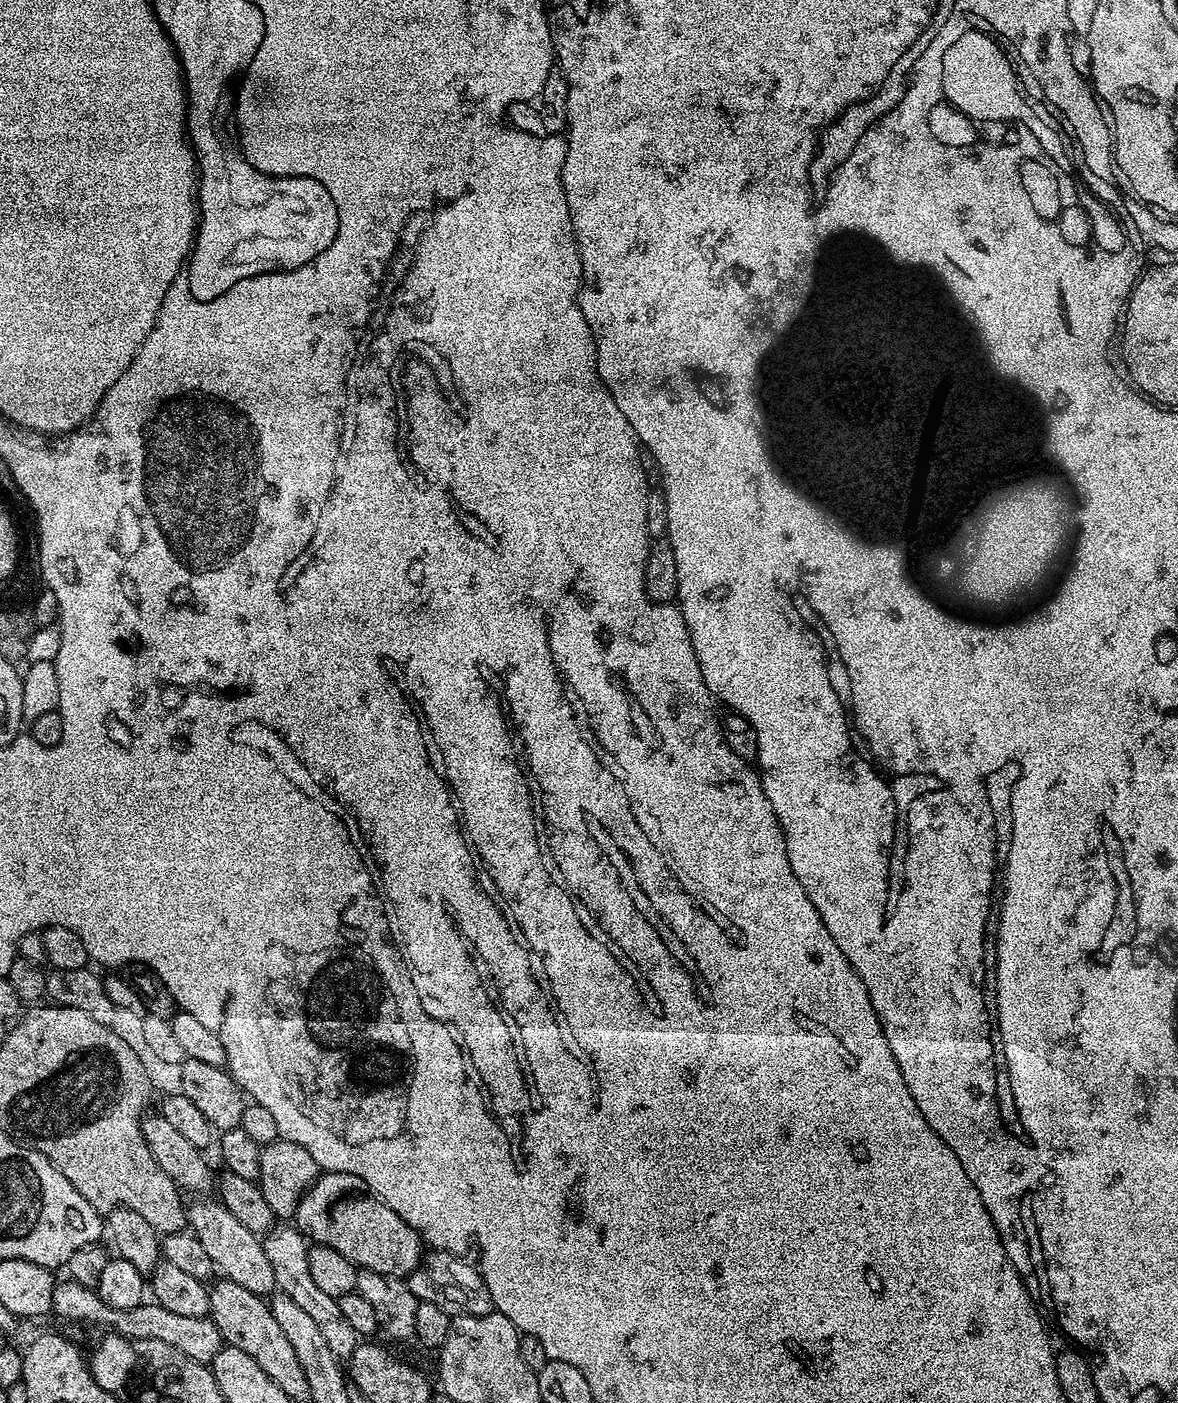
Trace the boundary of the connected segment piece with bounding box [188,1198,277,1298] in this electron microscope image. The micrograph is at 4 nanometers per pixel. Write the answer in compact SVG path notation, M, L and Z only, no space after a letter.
M200 1198L196 1205L188 1208L188 1224L191 1231L206 1248L216 1263L217 1269L227 1279L238 1282L238 1286L246 1286L255 1296L271 1297L277 1291L276 1275L270 1258L264 1252L261 1237L255 1236L226 1206L212 1198Z

